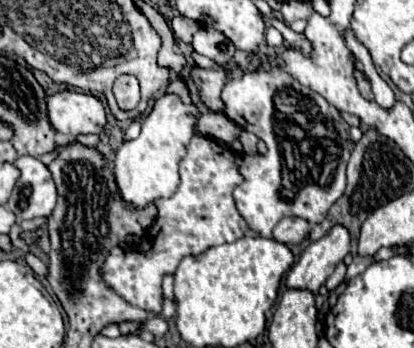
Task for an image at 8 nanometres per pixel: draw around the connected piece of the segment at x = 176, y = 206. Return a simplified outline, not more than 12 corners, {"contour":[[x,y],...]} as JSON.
{"contour":[[195,135],[181,183],[135,247],[103,277],[161,313],[161,279],[187,255],[243,237],[241,175],[217,141]]}

